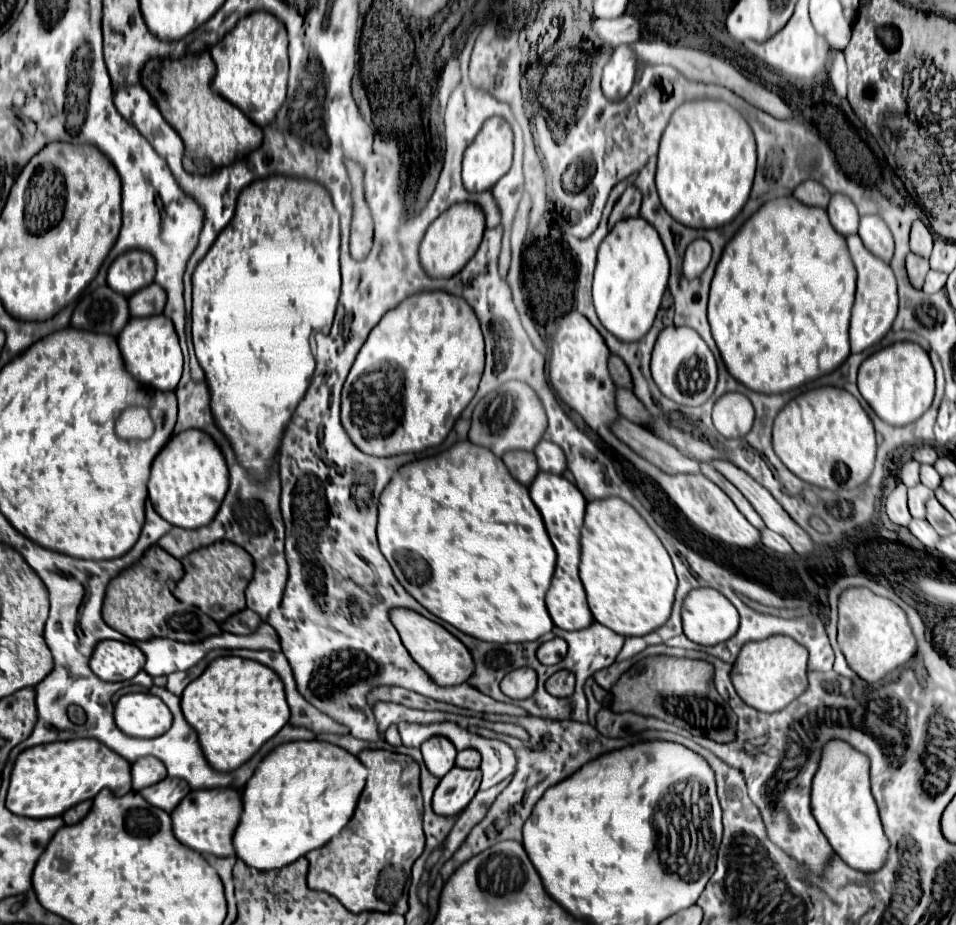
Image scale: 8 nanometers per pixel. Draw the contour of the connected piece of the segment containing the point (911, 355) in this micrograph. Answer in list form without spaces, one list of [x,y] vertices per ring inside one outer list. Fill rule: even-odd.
[[[896,342],[868,356],[858,372],[858,388],[872,410],[892,426],[906,426],[918,420],[934,398],[934,368],[928,352],[916,342]]]

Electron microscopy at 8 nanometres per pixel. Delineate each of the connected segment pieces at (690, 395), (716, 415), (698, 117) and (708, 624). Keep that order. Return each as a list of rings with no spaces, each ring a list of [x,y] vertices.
[[[668,326],[660,332],[652,352],[652,378],[660,392],[676,404],[700,406],[712,396],[718,380],[718,370],[714,354],[692,328]]]
[[[730,392],[714,404],[712,420],[722,436],[742,438],[750,432],[750,426],[754,422],[754,406],[744,394]]]
[[[684,102],[672,114],[660,142],[656,188],[662,206],[690,228],[718,228],[736,218],[750,196],[756,142],[748,122],[724,102]]]
[[[714,588],[690,590],[682,604],[684,634],[702,646],[732,638],[738,630],[738,610]]]

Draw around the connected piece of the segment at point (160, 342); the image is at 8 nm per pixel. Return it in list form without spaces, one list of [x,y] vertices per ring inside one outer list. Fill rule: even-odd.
[[[164,314],[150,318],[132,318],[122,334],[118,336],[118,346],[124,356],[128,372],[142,384],[154,386],[158,390],[174,390],[182,376],[182,350],[178,344],[178,336],[174,324]]]

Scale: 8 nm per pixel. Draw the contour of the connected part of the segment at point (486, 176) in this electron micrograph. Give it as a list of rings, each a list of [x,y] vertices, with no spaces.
[[[494,116],[490,120],[486,120],[482,130],[474,138],[474,142],[464,152],[462,180],[464,180],[466,190],[470,190],[470,192],[490,190],[510,170],[510,166],[512,166],[512,150],[514,150],[514,134],[512,134],[510,124],[500,116]]]

